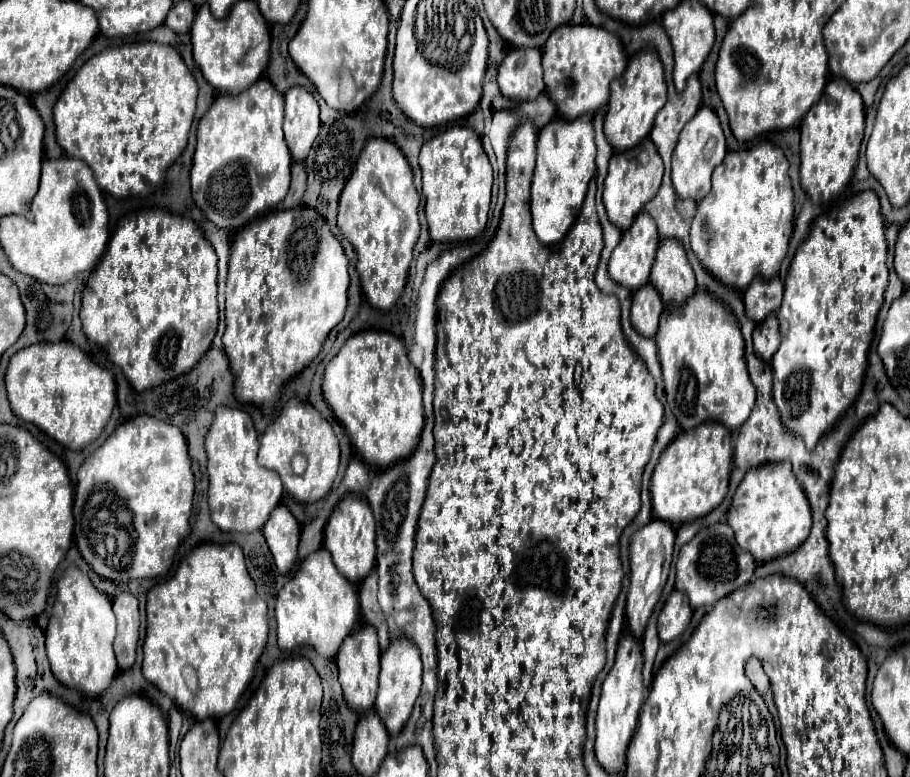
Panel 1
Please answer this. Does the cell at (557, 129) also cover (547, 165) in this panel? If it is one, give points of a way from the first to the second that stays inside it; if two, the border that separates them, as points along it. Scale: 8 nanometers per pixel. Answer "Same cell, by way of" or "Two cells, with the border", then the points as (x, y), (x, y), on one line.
Same cell, by way of (562, 151)

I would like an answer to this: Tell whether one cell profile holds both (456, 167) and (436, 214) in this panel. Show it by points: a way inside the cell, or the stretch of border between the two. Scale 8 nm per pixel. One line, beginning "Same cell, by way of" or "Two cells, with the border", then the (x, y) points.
Same cell, by way of (443, 193)

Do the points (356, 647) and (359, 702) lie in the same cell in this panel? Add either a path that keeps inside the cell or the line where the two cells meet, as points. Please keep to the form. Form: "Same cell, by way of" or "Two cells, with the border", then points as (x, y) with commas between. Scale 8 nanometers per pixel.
Same cell, by way of (353, 696)

